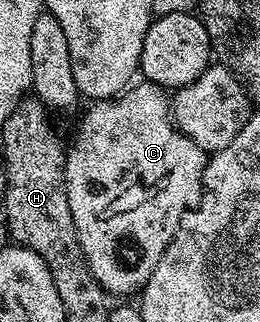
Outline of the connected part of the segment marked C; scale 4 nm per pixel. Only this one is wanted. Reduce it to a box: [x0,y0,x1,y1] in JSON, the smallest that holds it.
[64,80,206,295]

